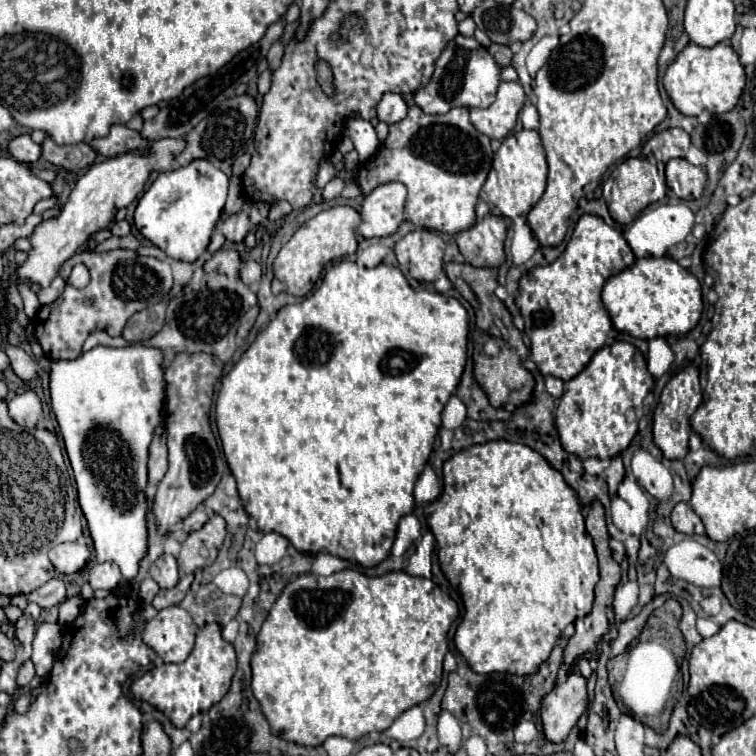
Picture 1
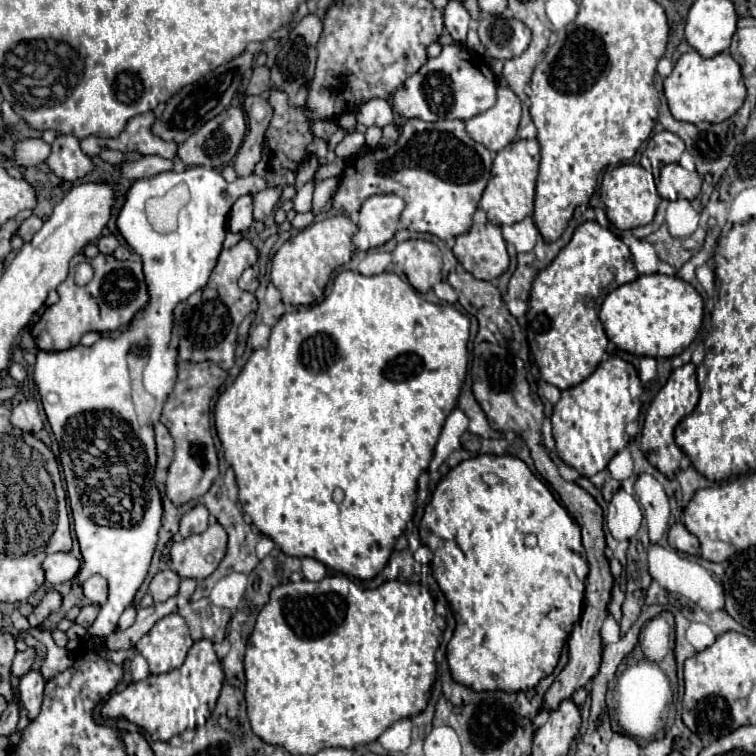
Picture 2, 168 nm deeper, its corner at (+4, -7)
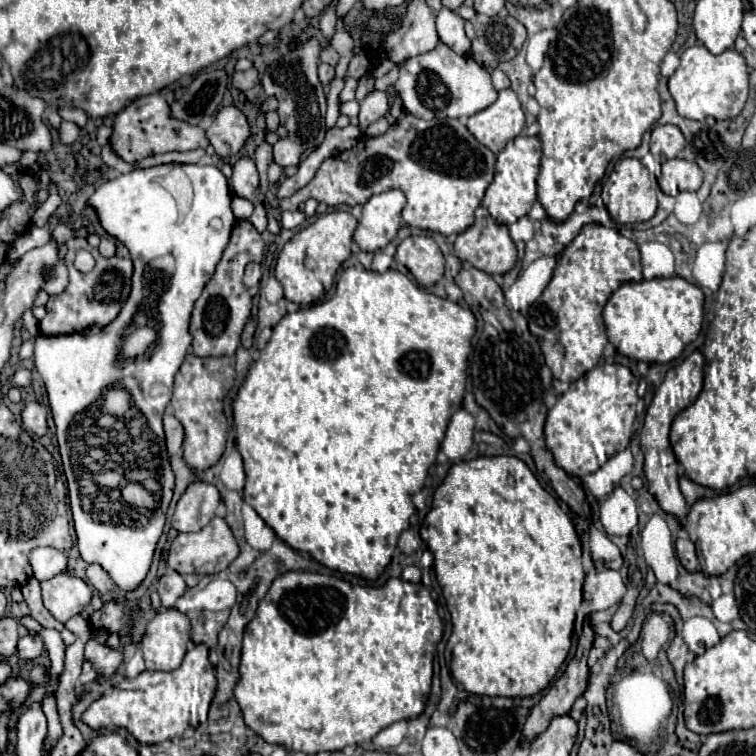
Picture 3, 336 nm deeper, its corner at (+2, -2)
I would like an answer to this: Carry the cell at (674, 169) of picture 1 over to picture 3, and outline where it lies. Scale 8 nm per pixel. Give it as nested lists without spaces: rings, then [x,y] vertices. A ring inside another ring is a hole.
[[[670,159],[662,163],[662,177],[658,183],[660,189],[672,197],[682,191],[698,191],[702,185],[702,169],[698,169],[694,161]]]

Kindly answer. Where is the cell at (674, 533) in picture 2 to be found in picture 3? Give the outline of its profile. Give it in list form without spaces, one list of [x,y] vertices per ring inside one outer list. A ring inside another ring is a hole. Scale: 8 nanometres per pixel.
[[[678,537],[676,539],[676,553],[682,561],[682,565],[688,571],[696,571],[698,569],[698,557],[696,557],[696,547],[688,537]]]

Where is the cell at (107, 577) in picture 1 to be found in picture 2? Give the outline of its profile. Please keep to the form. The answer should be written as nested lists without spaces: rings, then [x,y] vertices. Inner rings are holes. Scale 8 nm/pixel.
[[[94,574],[88,580],[84,580],[82,590],[84,590],[84,596],[98,606],[102,606],[108,598],[108,582],[100,574]]]

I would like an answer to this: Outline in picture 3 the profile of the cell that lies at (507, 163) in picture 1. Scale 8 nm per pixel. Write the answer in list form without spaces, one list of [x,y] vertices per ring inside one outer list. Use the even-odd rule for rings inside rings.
[[[518,135],[498,153],[496,157],[496,173],[494,181],[488,185],[482,205],[488,209],[492,219],[504,225],[514,223],[516,219],[524,217],[536,201],[536,177],[542,157],[542,143],[538,137]]]

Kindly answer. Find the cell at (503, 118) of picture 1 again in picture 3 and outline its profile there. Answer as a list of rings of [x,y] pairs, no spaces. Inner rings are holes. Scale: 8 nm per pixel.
[[[512,89],[498,93],[498,99],[468,119],[470,133],[490,151],[500,153],[506,143],[524,129],[524,111]]]

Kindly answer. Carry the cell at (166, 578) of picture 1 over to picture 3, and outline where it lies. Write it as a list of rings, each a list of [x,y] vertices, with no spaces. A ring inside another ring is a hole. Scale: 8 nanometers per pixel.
[[[168,571],[166,575],[160,577],[160,583],[158,583],[158,595],[162,599],[162,605],[164,607],[174,607],[176,599],[186,591],[186,583],[184,583],[184,577],[176,571]]]

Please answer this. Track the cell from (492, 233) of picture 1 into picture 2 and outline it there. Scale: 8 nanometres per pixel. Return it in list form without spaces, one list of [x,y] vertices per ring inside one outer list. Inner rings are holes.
[[[476,210],[470,232],[458,236],[452,250],[456,260],[480,280],[498,278],[510,264],[502,232],[488,222],[484,210]]]

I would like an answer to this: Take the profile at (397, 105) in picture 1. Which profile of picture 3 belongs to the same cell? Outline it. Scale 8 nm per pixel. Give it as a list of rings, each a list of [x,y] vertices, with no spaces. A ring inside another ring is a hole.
[[[370,91],[362,101],[360,101],[360,129],[366,129],[370,123],[378,121],[388,113],[388,95],[384,91]]]

